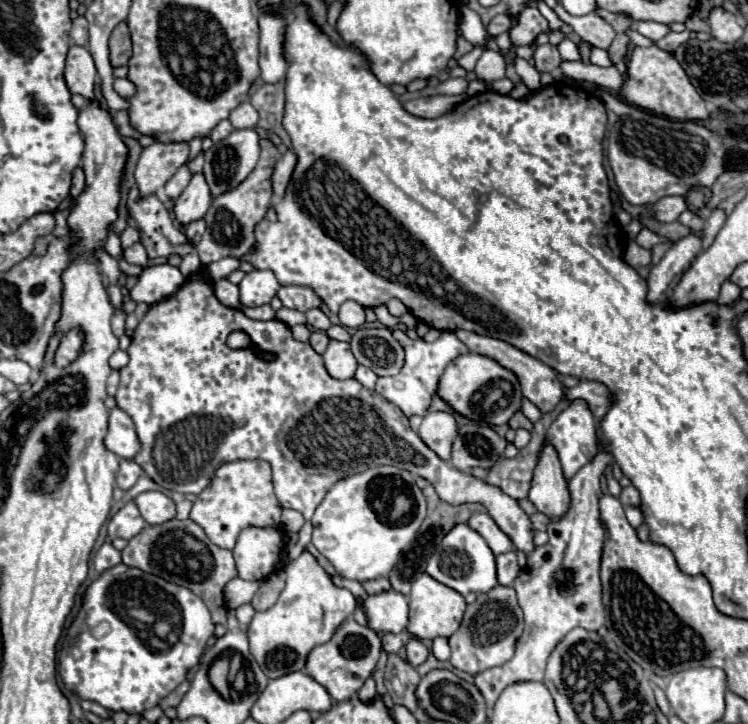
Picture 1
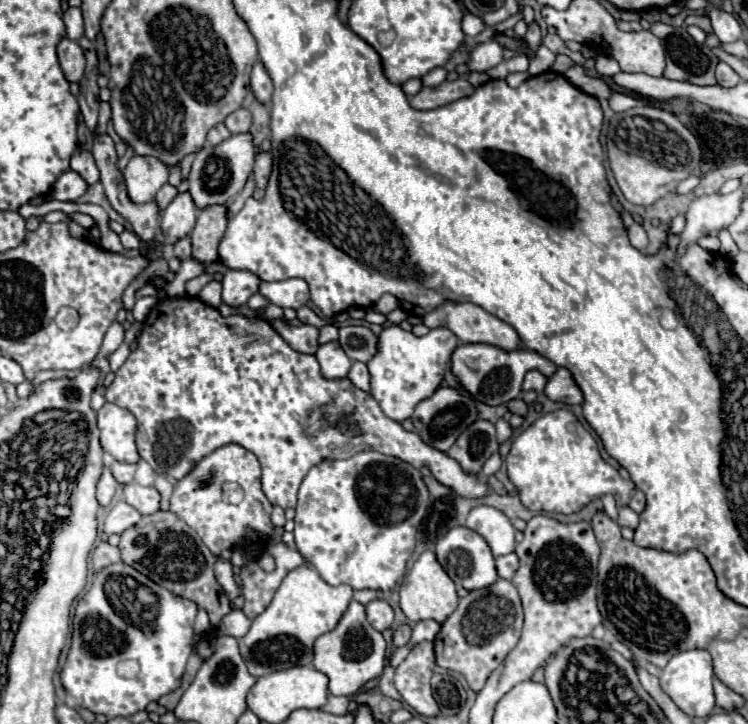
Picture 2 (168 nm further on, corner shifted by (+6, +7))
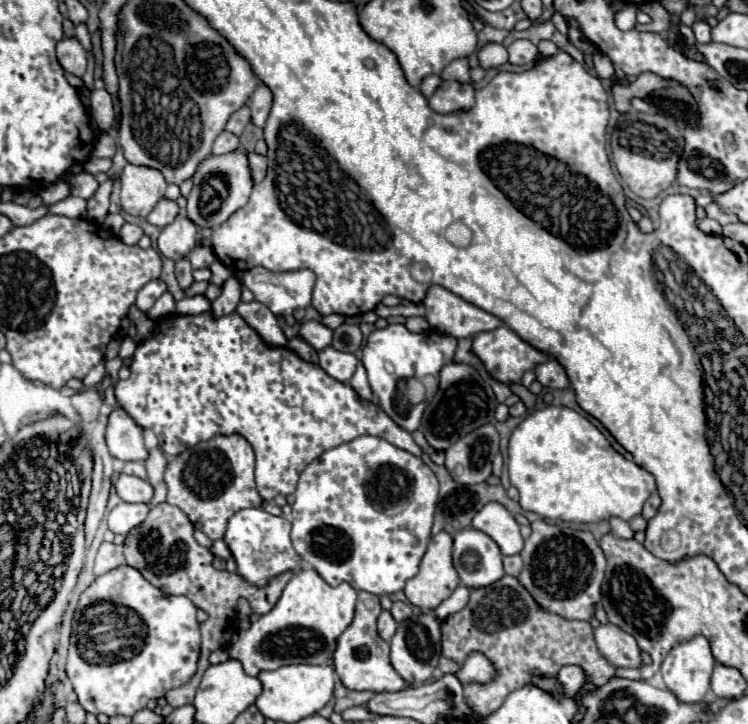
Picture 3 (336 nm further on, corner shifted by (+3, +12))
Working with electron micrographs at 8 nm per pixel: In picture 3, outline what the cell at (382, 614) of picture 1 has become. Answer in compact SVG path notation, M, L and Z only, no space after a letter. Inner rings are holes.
M383 610L383 612L379 614L379 618L377 618L377 632L379 632L379 636L381 636L383 640L387 640L387 642L395 636L395 632L397 632L397 622L393 620L391 612Z

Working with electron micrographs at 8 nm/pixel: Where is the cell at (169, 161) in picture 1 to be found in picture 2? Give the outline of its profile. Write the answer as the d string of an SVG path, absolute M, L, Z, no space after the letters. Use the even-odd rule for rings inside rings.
M134 155L122 173L128 197L134 203L154 201L158 189L168 181L168 167L160 165L156 157Z

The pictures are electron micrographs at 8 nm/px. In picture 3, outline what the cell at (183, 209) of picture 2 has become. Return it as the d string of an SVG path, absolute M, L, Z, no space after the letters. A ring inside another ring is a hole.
M179 214L167 228L161 230L157 238L157 248L163 256L179 260L191 252L197 242L197 226L187 220L185 214Z

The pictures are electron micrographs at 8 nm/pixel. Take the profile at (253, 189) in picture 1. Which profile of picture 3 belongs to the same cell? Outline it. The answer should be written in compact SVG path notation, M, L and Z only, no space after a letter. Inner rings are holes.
M199 238L199 240L197 240L197 244L195 244L195 248L189 252L189 260L191 260L193 270L209 268L209 266L215 262L215 254L213 254L211 246L201 244L201 238Z

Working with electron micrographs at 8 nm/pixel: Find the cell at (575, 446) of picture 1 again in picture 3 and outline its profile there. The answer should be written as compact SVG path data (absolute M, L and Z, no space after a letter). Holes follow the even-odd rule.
M547 406L529 414L509 438L509 480L519 490L519 504L527 512L541 514L543 518L563 522L597 522L611 516L631 520L641 514L643 502L655 492L655 478L639 468L635 462L625 460L611 448L607 438L581 414L567 406Z

